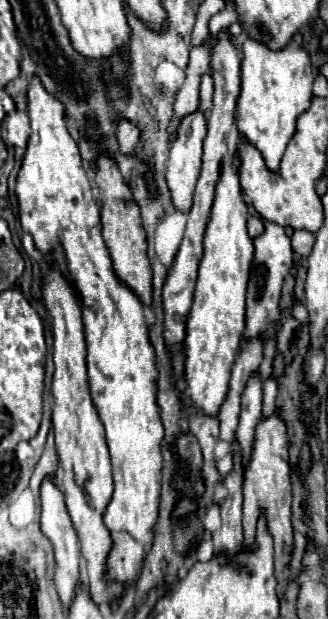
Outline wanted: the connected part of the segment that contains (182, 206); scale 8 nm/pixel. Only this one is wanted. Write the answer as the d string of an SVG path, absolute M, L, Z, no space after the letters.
M197 110L189 116L185 116L181 120L181 126L177 130L177 140L171 144L169 150L169 160L167 160L167 186L171 192L171 200L173 206L181 212L189 212L191 204L193 204L193 192L195 192L195 184L201 172L201 154L203 154L203 140L207 134L207 120L205 116Z

